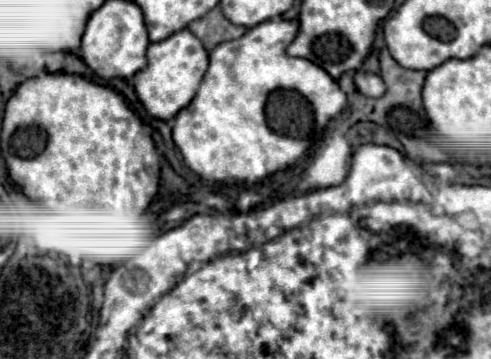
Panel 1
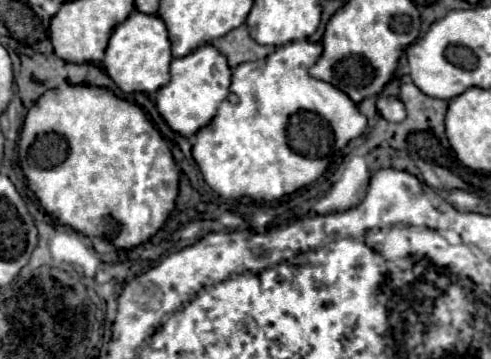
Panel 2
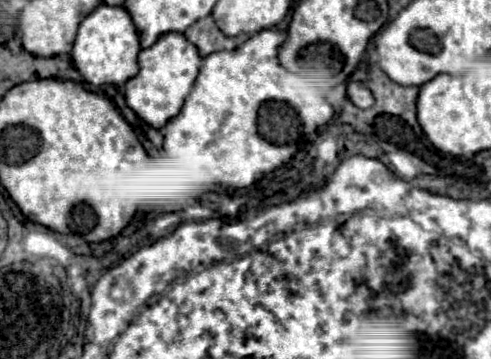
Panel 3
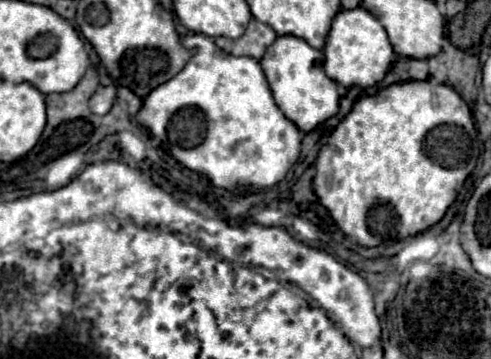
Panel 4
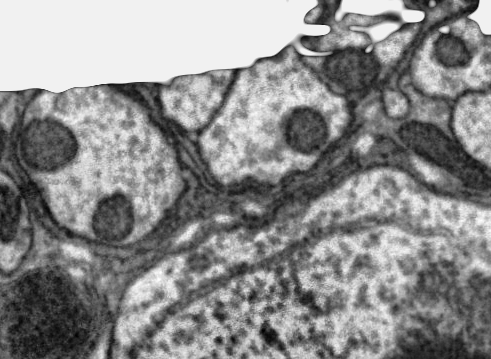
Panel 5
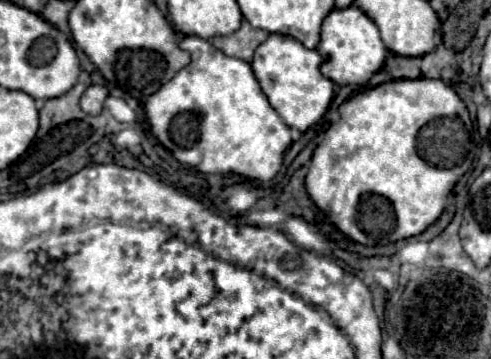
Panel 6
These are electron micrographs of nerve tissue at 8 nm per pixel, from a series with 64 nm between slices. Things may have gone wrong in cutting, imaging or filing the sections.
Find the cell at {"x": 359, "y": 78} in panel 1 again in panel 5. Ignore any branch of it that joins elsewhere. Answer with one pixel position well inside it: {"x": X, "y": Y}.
{"x": 397, "y": 106}

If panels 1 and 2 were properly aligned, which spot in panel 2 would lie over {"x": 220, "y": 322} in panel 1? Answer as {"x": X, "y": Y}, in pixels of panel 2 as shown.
{"x": 232, "y": 341}

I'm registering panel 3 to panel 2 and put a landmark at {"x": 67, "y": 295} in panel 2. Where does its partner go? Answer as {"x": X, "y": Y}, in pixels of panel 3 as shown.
{"x": 40, "y": 290}

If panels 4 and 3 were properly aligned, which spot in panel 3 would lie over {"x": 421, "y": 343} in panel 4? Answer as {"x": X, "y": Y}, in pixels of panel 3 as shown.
{"x": 45, "y": 339}

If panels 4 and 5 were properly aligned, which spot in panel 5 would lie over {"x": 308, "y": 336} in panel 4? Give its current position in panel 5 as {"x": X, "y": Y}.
{"x": 184, "y": 339}

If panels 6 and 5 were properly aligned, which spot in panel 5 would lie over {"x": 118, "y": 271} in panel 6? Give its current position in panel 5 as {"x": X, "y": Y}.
{"x": 372, "y": 271}

